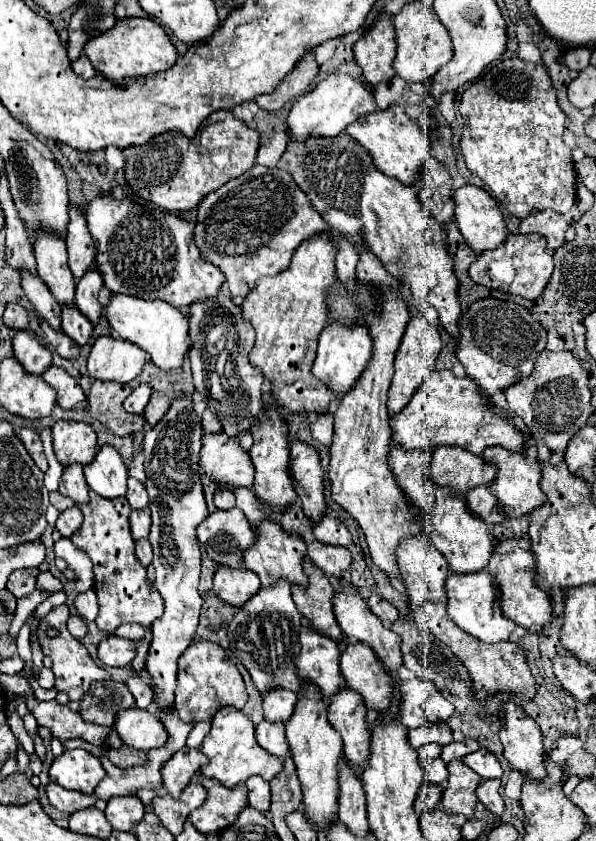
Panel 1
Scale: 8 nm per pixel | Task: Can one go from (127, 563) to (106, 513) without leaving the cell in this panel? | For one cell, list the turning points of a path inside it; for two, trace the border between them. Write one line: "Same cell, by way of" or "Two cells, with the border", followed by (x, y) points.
Same cell, by way of (124, 551)

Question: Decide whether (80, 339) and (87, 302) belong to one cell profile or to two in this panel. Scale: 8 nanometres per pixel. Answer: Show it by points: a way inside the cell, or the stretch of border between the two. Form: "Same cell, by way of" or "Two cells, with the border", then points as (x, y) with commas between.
Two cells, with the border (75, 306), (95, 326)

